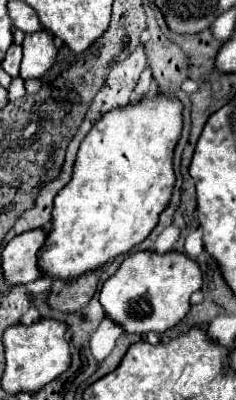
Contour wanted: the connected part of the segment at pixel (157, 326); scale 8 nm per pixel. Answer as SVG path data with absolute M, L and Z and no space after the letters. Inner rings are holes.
M135 251L133 255L125 257L119 271L103 283L99 301L105 307L107 317L123 325L127 333L163 333L175 327L189 313L189 299L201 289L201 283L201 269L185 253Z

